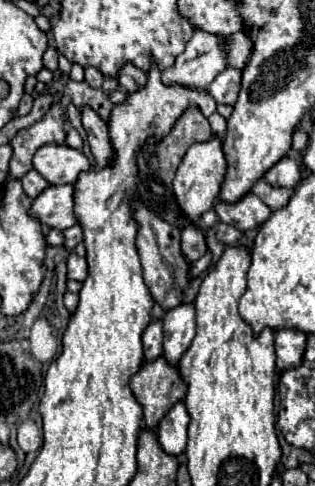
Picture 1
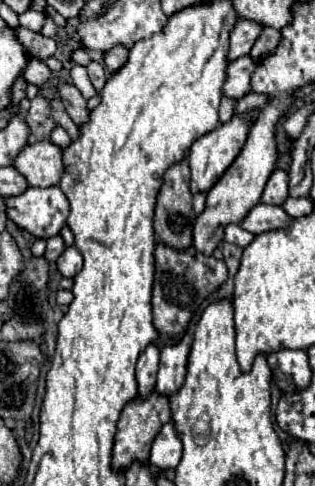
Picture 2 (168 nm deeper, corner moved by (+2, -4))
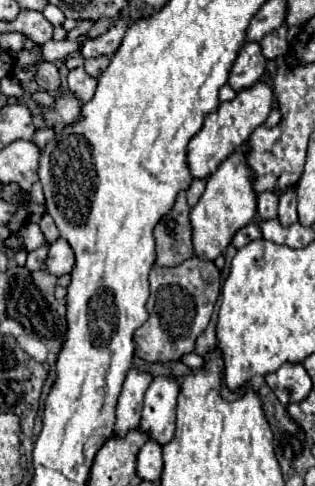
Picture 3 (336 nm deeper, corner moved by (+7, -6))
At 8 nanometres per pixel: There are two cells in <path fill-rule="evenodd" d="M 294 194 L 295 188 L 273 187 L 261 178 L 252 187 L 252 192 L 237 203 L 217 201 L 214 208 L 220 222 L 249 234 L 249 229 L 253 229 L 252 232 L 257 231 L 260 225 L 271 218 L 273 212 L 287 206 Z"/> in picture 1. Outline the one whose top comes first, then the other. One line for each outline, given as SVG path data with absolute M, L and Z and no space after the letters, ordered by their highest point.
M264 178L255 183L252 187L252 193L257 195L271 211L278 211L287 206L291 197L295 194L295 188L277 188L268 185Z
M252 192L237 203L217 201L214 208L220 222L237 227L246 234L249 234L249 229L253 229L252 232L257 231L257 228L267 222L274 212Z

